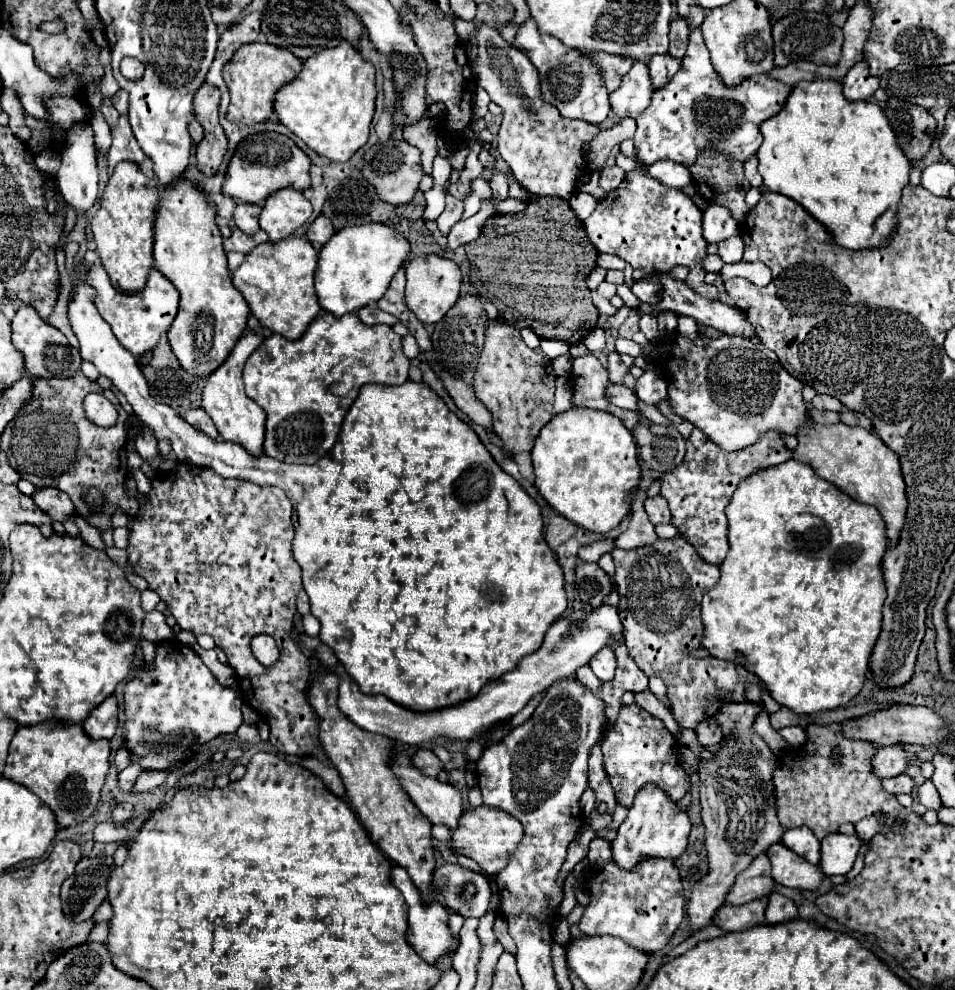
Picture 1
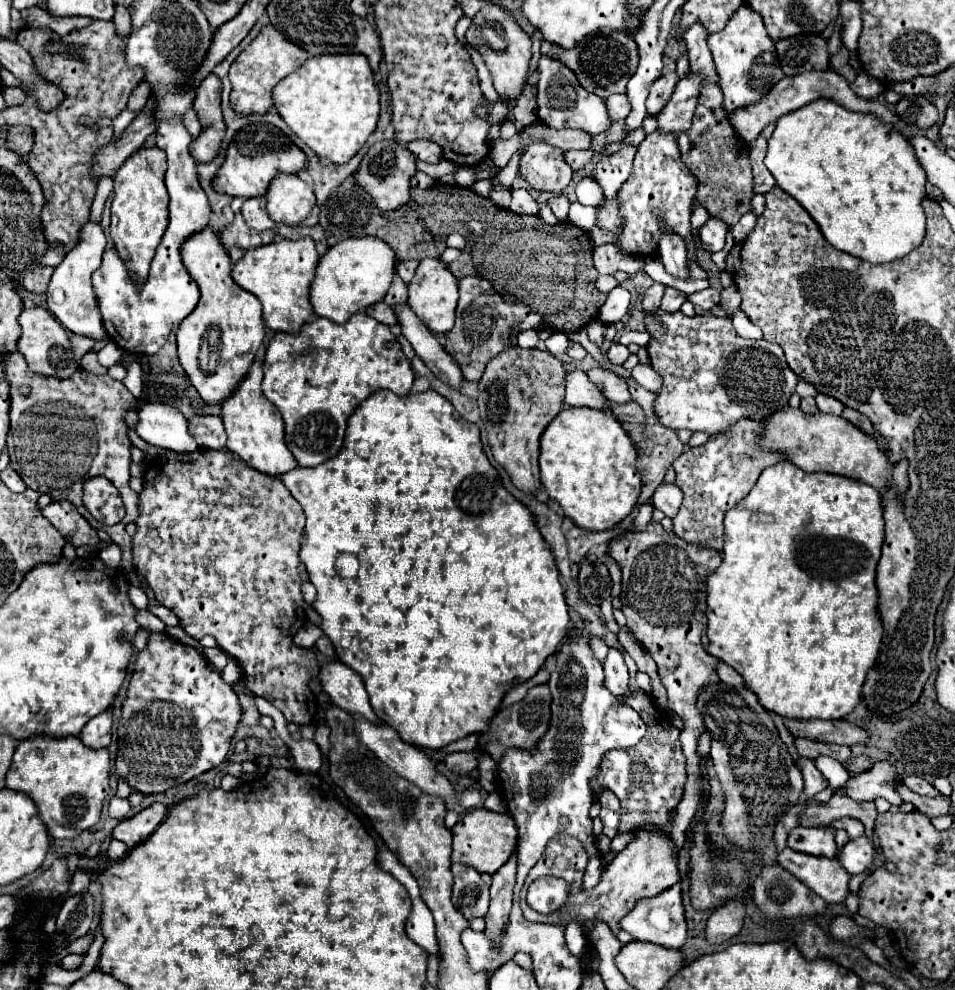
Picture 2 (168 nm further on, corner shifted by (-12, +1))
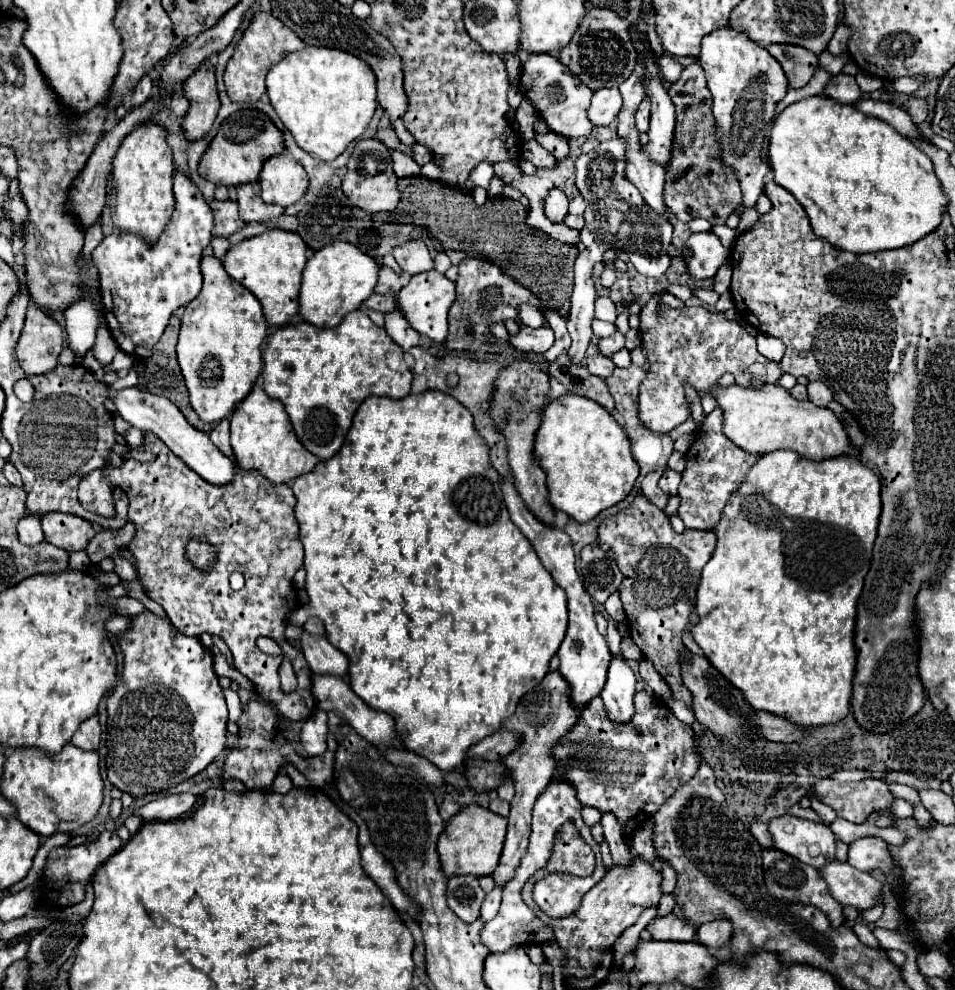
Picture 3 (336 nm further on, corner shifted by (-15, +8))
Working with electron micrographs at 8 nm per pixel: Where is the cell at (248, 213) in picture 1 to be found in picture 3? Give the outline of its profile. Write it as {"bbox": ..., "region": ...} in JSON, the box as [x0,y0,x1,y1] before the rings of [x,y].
{"bbox":[237,183,283,223],"region":[[[247,183],[237,187],[237,203],[239,203],[239,215],[245,223],[251,221],[267,221],[271,217],[279,217],[283,213],[283,207],[269,205],[261,199],[261,187],[259,183]]]}

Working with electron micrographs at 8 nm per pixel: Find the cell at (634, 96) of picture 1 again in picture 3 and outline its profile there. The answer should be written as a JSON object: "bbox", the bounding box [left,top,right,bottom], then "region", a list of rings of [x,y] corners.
{"bbox":[589,87,623,125],"region":[[[617,87],[611,89],[599,89],[593,93],[591,107],[589,107],[589,119],[593,125],[609,125],[617,119],[623,101],[621,91]]]}

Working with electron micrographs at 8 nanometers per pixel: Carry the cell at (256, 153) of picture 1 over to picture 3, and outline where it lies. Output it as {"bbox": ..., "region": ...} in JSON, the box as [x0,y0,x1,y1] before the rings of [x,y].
{"bbox":[199,109,285,185],"region":[[[243,109],[233,113],[225,119],[225,123],[219,127],[213,143],[205,151],[205,155],[199,161],[199,175],[205,177],[211,183],[217,185],[243,185],[243,183],[255,183],[261,175],[265,159],[279,155],[285,151],[283,133],[275,127],[275,123],[261,111],[255,109]]]}

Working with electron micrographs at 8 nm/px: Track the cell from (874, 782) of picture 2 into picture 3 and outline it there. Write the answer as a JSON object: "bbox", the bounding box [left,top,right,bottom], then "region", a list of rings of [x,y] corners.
{"bbox":[811,779,895,823],"region":[[[819,779],[811,789],[823,803],[831,805],[839,817],[851,823],[863,823],[871,811],[887,809],[895,801],[889,785],[881,779],[861,779],[853,783]]]}

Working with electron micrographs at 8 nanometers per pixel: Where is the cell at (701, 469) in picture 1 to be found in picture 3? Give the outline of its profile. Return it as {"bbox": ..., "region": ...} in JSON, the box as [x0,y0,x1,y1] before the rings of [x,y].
{"bbox":[677,407,761,529],"region":[[[719,407],[711,411],[705,417],[695,443],[685,453],[685,471],[683,471],[683,481],[679,485],[681,503],[677,511],[685,527],[687,529],[715,529],[721,519],[727,499],[741,487],[741,483],[747,479],[749,469],[755,465],[759,457],[761,455],[743,453],[741,447],[735,447],[735,443],[731,443],[731,439],[725,439],[723,413],[719,411]]]}

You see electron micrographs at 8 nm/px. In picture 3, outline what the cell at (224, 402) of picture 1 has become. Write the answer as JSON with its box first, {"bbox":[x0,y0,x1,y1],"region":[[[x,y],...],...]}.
{"bbox":[231,383,319,483],"region":[[[259,383],[253,385],[251,393],[237,403],[231,413],[231,447],[233,457],[241,467],[257,469],[271,483],[289,483],[319,463],[315,455],[299,445],[285,407],[279,403],[279,399],[267,397]]]}

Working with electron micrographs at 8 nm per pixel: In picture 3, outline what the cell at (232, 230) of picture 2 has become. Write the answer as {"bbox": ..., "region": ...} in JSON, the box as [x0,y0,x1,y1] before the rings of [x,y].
{"bbox":[209,201,245,237],"region":[[[211,201],[209,203],[215,215],[215,227],[213,227],[213,235],[219,237],[229,237],[235,231],[245,227],[245,221],[239,219],[239,211],[237,211],[237,203],[235,201]]]}

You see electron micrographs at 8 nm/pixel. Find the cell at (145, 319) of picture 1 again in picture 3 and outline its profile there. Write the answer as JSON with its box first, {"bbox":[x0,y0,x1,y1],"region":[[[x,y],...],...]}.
{"bbox":[91,171,213,357],"region":[[[175,171],[173,175],[173,193],[175,211],[155,245],[149,245],[139,235],[111,233],[91,253],[93,265],[99,271],[105,323],[119,349],[135,357],[151,355],[169,317],[179,307],[189,305],[199,295],[203,283],[199,259],[211,241],[213,211],[203,195],[199,195],[199,187],[183,171]]]}

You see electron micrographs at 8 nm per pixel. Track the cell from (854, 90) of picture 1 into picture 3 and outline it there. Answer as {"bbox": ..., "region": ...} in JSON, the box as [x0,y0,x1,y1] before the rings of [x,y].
{"bbox":[825,73,863,103],"region":[[[839,73],[827,83],[825,95],[839,101],[839,103],[855,103],[863,93],[859,91],[859,85],[853,75]]]}

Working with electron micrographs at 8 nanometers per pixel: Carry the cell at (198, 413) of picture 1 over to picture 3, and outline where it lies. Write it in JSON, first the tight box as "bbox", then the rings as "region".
{"bbox":[209,419,233,457],"region":[[[227,419],[219,421],[219,423],[215,425],[215,429],[209,431],[209,439],[215,443],[215,447],[217,447],[223,455],[233,457],[233,449],[231,449],[231,445],[229,445],[229,421],[227,421]]]}

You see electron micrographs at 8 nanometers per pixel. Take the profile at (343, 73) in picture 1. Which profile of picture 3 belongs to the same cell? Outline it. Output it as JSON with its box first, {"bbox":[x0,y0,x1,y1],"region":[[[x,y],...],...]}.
{"bbox":[267,47,377,161],"region":[[[305,47],[303,51],[291,53],[287,59],[281,59],[277,65],[273,65],[267,75],[267,95],[283,125],[293,133],[297,145],[323,161],[339,157],[351,141],[361,137],[377,109],[375,73],[371,67],[351,53],[339,49],[331,51],[327,47]]]}

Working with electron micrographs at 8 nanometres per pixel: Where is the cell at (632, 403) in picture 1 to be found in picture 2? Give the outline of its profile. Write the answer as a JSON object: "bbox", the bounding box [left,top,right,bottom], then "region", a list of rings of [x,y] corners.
{"bbox":[586,368,630,402],"region":[[[592,368],[586,372],[588,378],[598,386],[598,390],[602,390],[602,394],[612,400],[612,402],[630,402],[630,392],[626,386],[626,380],[616,376],[612,370],[606,368]]]}

